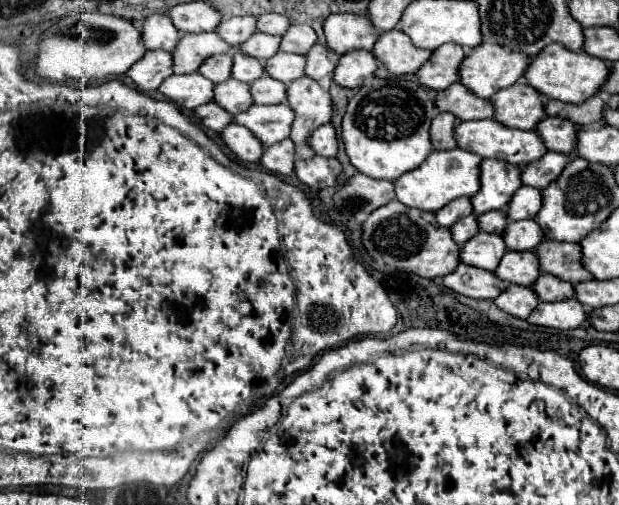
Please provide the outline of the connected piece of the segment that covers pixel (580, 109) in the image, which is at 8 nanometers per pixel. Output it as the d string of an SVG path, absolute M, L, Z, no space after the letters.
M599 94L587 98L581 104L563 104L557 100L547 100L545 114L571 120L577 126L595 126L603 124L603 100Z

